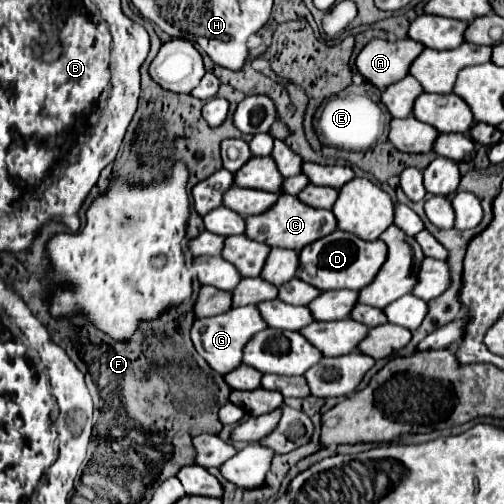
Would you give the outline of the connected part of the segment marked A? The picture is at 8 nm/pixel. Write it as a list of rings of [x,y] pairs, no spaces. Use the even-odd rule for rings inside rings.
[[[409,38],[397,42],[371,40],[359,52],[355,66],[369,84],[383,90],[407,74],[411,62],[417,58],[421,50],[423,44]]]

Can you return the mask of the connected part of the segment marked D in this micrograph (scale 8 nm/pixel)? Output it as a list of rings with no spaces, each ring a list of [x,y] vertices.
[[[335,230],[329,236],[315,240],[311,244],[307,244],[301,252],[299,252],[299,260],[301,266],[305,266],[307,262],[315,262],[317,264],[317,274],[309,276],[309,274],[299,274],[299,278],[319,290],[337,290],[337,288],[349,288],[349,290],[361,290],[367,284],[371,284],[373,276],[377,276],[381,264],[385,262],[387,256],[387,248],[383,240],[373,240],[373,242],[365,242],[361,238],[357,238],[355,234],[343,232],[343,230]]]

